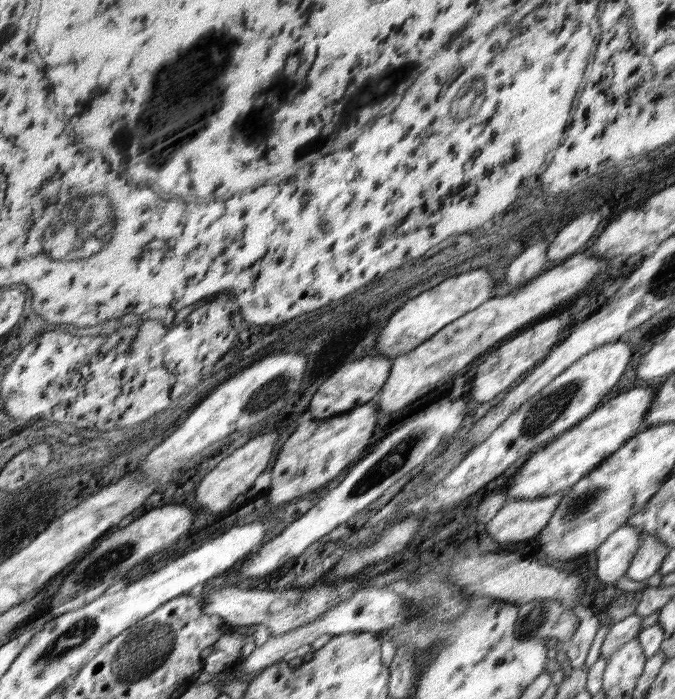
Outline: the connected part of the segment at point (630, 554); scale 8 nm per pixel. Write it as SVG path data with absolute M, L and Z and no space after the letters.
M629 524L615 530L596 550L596 574L602 584L613 585L626 575L628 567L640 547L641 530Z

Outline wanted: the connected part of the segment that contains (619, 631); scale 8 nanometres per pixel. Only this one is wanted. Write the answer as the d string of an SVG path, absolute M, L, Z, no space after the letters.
M635 613L629 614L627 618L613 623L612 628L602 641L600 656L608 660L617 650L620 650L629 640L635 638L642 626L642 617Z

